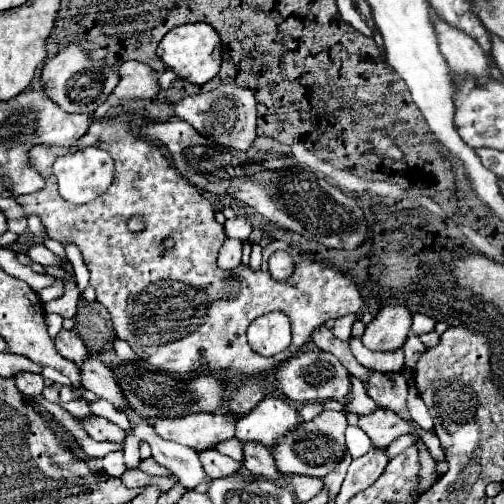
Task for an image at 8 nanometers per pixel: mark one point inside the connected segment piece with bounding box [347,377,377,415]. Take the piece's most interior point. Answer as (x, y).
(361, 403)

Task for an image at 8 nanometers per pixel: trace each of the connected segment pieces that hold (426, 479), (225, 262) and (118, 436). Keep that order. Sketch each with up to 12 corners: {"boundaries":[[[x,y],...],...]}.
{"boundaries":[[[421,439],[417,449],[421,457],[423,493],[437,481],[435,461]],[[227,237],[219,251],[225,271],[241,265],[243,241]],[[91,415],[79,423],[93,441],[125,441],[125,431]]]}

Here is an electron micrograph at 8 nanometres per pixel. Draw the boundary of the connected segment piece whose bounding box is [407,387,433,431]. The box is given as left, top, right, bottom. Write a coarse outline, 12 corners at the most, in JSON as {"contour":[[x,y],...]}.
{"contour":[[409,387],[407,409],[419,427],[433,431],[433,419],[415,387]]}

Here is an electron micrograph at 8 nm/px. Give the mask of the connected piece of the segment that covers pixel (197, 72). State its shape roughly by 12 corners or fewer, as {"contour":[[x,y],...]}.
{"contour":[[209,23],[171,29],[157,55],[203,85],[219,73],[221,37]]}

